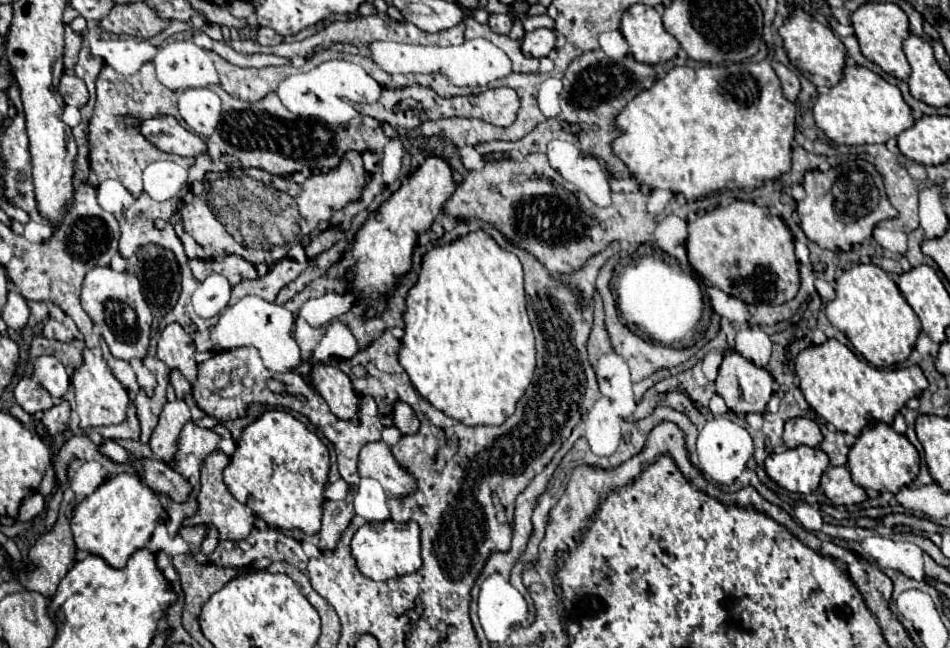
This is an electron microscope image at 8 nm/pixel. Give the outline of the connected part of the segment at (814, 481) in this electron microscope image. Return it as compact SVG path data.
M795 447L783 453L771 453L765 459L767 475L787 491L811 493L819 487L829 457L819 447Z

